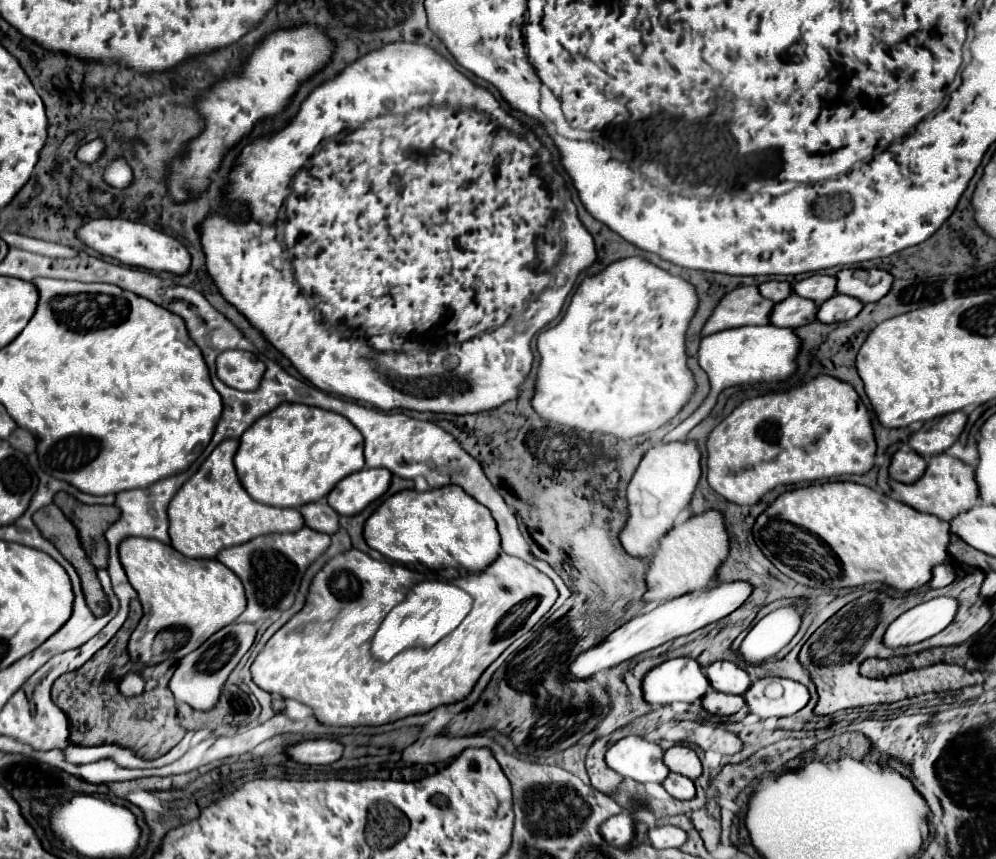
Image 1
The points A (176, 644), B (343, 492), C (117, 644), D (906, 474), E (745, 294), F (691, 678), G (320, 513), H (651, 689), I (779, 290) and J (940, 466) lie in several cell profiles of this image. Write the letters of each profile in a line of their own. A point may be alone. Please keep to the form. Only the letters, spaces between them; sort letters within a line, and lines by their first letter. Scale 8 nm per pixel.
A
B
C
D
E
F H
G
I
J

